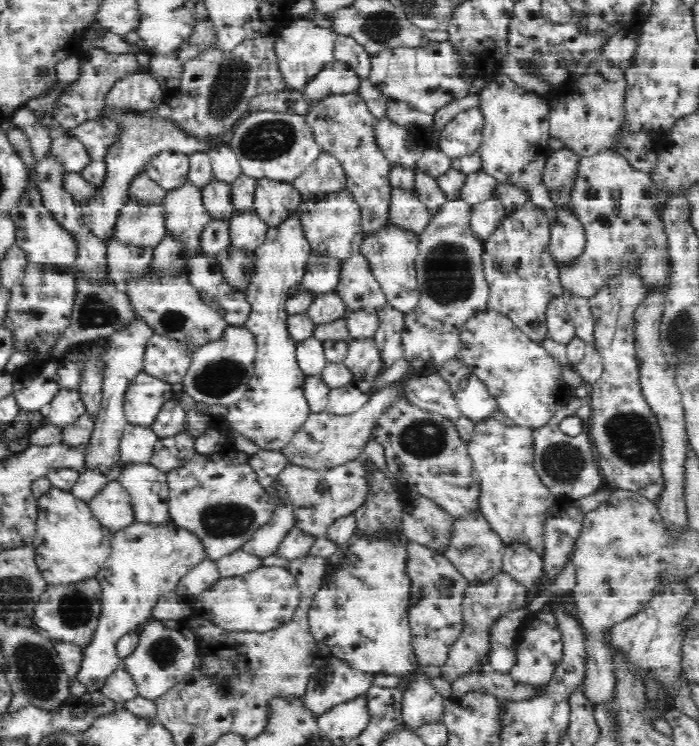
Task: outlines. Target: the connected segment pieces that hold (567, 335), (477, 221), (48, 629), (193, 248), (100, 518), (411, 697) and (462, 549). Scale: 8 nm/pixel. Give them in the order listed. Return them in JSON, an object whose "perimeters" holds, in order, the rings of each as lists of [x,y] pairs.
{"perimeters":[[[[562,297],[552,300],[546,316],[548,338],[552,342],[568,346],[574,338],[577,338],[574,323],[567,309],[567,303]]],[[[498,198],[480,204],[478,207],[472,207],[469,218],[471,233],[478,242],[483,243],[498,228],[505,216],[507,213]]],[[[95,578],[80,583],[48,585],[38,596],[31,622],[51,641],[75,644],[84,649],[96,636],[101,604],[101,588]]],[[[188,182],[186,186],[168,192],[164,206],[167,236],[180,245],[185,262],[204,256],[200,238],[214,218],[203,205],[201,191]]],[[[111,481],[88,503],[94,518],[113,534],[123,532],[133,523],[131,496],[118,481]]],[[[419,681],[404,688],[403,706],[400,708],[404,725],[418,730],[428,724],[442,723],[446,705],[439,693],[428,681]]],[[[479,512],[476,516],[466,518],[466,520],[456,519],[454,526],[456,533],[452,540],[452,547],[444,552],[444,555],[471,586],[489,582],[503,572],[503,558],[507,554],[507,549],[503,547],[498,536],[490,531],[487,522]]]]}

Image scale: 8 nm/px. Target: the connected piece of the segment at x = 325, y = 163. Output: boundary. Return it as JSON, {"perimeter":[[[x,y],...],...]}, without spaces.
{"perimeter":[[[324,150],[306,168],[302,176],[292,183],[299,190],[303,202],[313,201],[319,196],[336,195],[336,192],[344,192],[348,188],[346,169],[342,166],[342,162]]]}

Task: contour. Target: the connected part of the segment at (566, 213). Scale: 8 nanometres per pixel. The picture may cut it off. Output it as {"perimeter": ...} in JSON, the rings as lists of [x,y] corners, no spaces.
{"perimeter":[[[557,209],[556,222],[551,224],[550,244],[548,251],[552,253],[557,264],[572,262],[583,251],[585,234],[580,221],[572,210]]]}

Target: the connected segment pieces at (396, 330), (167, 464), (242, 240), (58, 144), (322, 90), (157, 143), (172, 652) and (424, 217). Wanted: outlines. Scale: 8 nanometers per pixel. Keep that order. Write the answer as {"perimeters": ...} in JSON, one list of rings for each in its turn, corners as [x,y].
{"perimeters":[[[[386,302],[377,310],[379,327],[373,337],[382,355],[384,355],[384,370],[389,364],[401,358],[401,332],[404,330],[405,312],[394,308]]],[[[183,432],[169,438],[159,439],[150,464],[166,473],[187,466],[197,456],[194,446],[198,437]]],[[[254,210],[237,212],[230,217],[231,244],[257,249],[266,242],[266,234],[270,227]]],[[[72,135],[52,140],[52,153],[66,163],[66,169],[70,173],[80,173],[94,161],[86,145]]],[[[334,60],[312,78],[302,93],[312,99],[323,99],[332,95],[358,93],[362,79],[346,64]]],[[[124,113],[107,114],[104,116],[112,119],[122,119],[126,125],[126,134],[122,138],[122,144],[114,146],[106,158],[108,165],[108,176],[106,182],[98,188],[98,195],[87,206],[81,208],[82,222],[84,226],[100,241],[107,244],[114,241],[114,232],[116,232],[116,224],[122,211],[127,208],[130,198],[128,197],[128,185],[130,181],[147,165],[147,162],[162,151],[176,151],[191,155],[194,152],[207,152],[210,146],[205,146],[201,142],[195,142],[191,138],[185,138],[183,134],[179,134],[173,126],[165,124],[163,120],[152,122],[141,120],[141,113]]],[[[150,620],[138,632],[138,648],[121,665],[133,677],[140,696],[148,700],[157,699],[167,690],[176,686],[199,663],[195,638],[186,628],[184,621]]],[[[393,188],[392,193],[393,206],[390,209],[390,221],[393,227],[418,238],[423,236],[432,220],[424,204],[412,192],[402,192]]]]}

